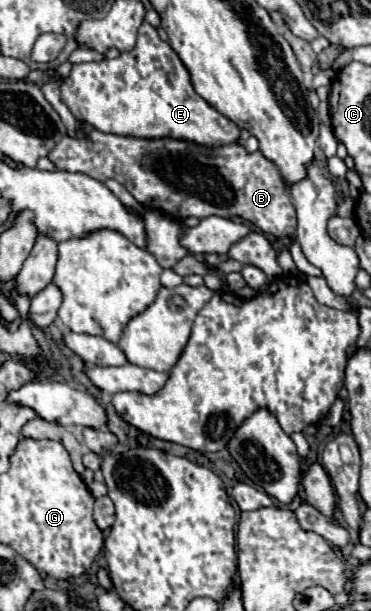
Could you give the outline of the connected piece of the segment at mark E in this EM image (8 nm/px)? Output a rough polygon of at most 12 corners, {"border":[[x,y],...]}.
{"border":[[143,22],[133,50],[75,64],[61,100],[135,138],[239,142]]}

